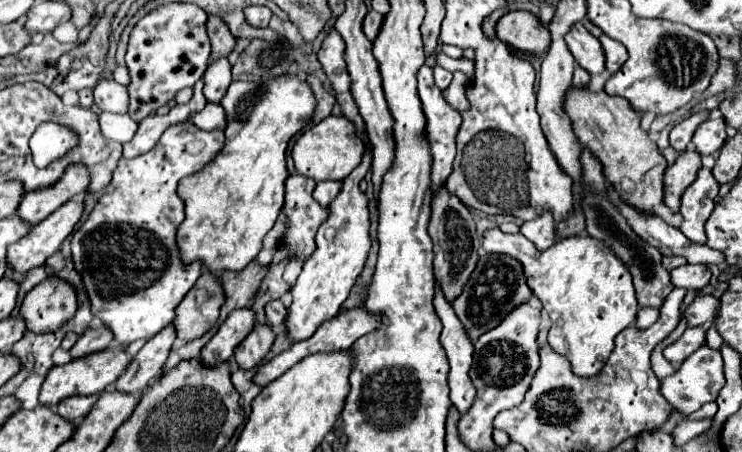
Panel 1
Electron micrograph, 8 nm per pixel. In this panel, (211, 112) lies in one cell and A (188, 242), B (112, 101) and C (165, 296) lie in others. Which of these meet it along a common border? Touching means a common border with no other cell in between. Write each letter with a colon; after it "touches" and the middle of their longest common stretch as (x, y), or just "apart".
A: touches (224, 114)
B: apart
C: touches (200, 127)

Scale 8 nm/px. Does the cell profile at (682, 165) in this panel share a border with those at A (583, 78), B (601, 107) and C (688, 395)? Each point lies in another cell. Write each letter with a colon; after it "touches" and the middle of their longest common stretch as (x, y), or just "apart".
A: apart
B: touches (663, 185)
C: apart

